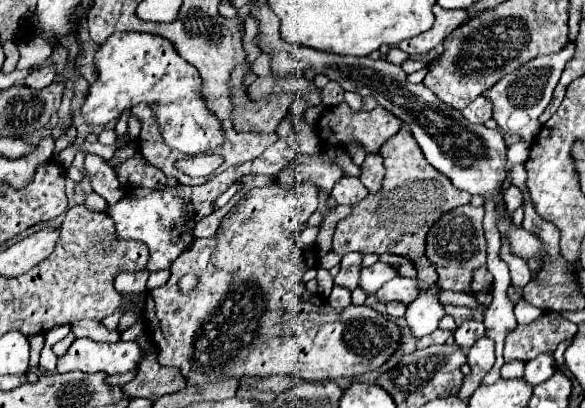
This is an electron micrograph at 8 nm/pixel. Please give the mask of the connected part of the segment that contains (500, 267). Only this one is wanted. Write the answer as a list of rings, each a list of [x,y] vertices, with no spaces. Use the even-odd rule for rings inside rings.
[[[485,203],[485,221],[483,221],[483,227],[485,227],[485,237],[487,237],[487,269],[491,271],[491,275],[495,277],[493,279],[493,301],[485,313],[485,335],[489,339],[495,341],[495,353],[497,353],[497,361],[493,365],[491,371],[487,373],[482,381],[482,385],[491,385],[500,379],[500,371],[503,366],[503,343],[505,343],[505,337],[517,327],[517,321],[515,321],[515,315],[513,315],[513,305],[511,301],[507,299],[507,287],[509,287],[509,269],[507,269],[507,263],[499,257],[499,249],[501,249],[501,237],[499,237],[499,231],[495,229],[495,213],[491,209],[491,203]]]

